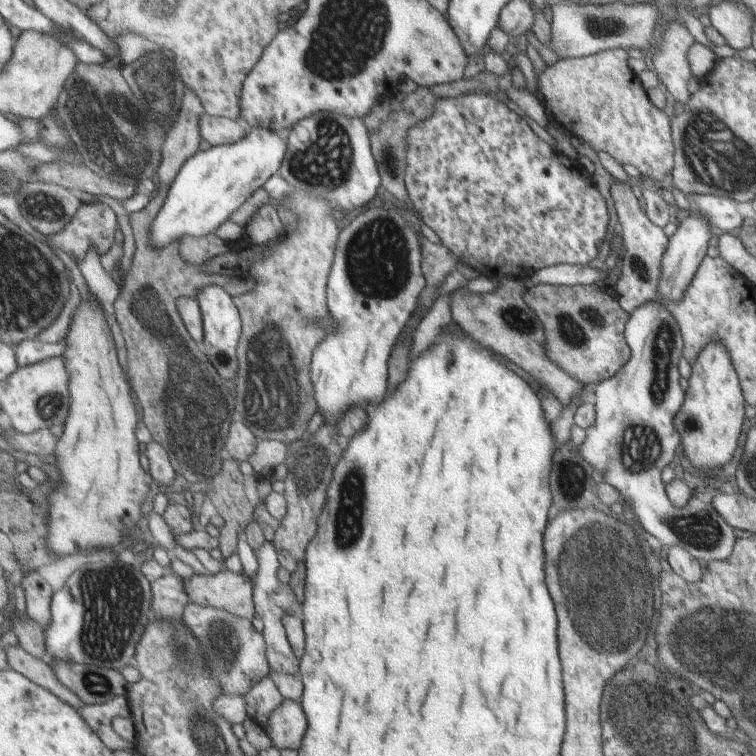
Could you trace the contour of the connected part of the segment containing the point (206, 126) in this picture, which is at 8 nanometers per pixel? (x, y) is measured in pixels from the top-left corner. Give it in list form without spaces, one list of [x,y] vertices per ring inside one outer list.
[[[209,114],[202,115],[201,126],[202,138],[215,147],[232,145],[240,141],[247,132],[247,127],[239,120]]]

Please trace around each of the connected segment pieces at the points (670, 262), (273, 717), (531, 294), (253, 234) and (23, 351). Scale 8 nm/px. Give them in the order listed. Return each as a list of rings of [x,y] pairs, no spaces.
[[[690,212],[688,217],[678,224],[676,232],[670,237],[669,248],[665,250],[665,256],[662,258],[661,274],[658,280],[658,294],[663,299],[674,303],[681,301],[697,268],[706,262],[705,251],[707,240],[710,238],[707,224],[711,225],[711,222],[706,218],[706,215]]]
[[[283,699],[281,704],[278,707],[275,707],[267,716],[266,716],[266,725],[264,728],[261,728],[269,738],[270,746],[276,748],[277,750],[297,750],[299,748],[299,742],[303,738],[303,732],[305,732],[305,716],[303,716],[302,708],[299,703],[295,701],[288,701]]]
[[[548,284],[531,285],[522,295],[523,302],[532,310],[541,323],[544,334],[544,354],[548,359],[566,371],[573,379],[583,385],[596,385],[614,376],[630,360],[630,347],[625,339],[625,326],[629,314],[622,309],[618,298],[604,285],[551,286]]]
[[[265,204],[257,209],[244,231],[249,237],[250,243],[258,246],[268,241],[275,242],[284,233],[275,207],[270,204]]]
[[[66,337],[54,344],[45,343],[35,338],[25,339],[14,347],[18,363],[21,367],[24,367],[65,354],[68,348],[68,342]]]

